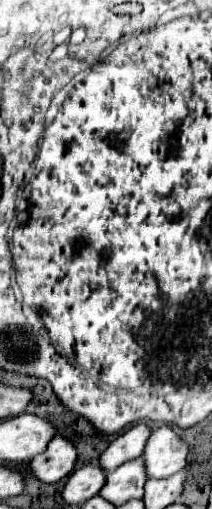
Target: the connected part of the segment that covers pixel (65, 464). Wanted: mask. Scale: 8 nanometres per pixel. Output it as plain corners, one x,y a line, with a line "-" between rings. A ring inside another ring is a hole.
56,436
48,444
46,452
42,452
36,458
30,460
30,468
42,482
56,484
62,478
72,474
72,470
76,466
76,460
78,460
76,446
70,440
66,440
62,436

